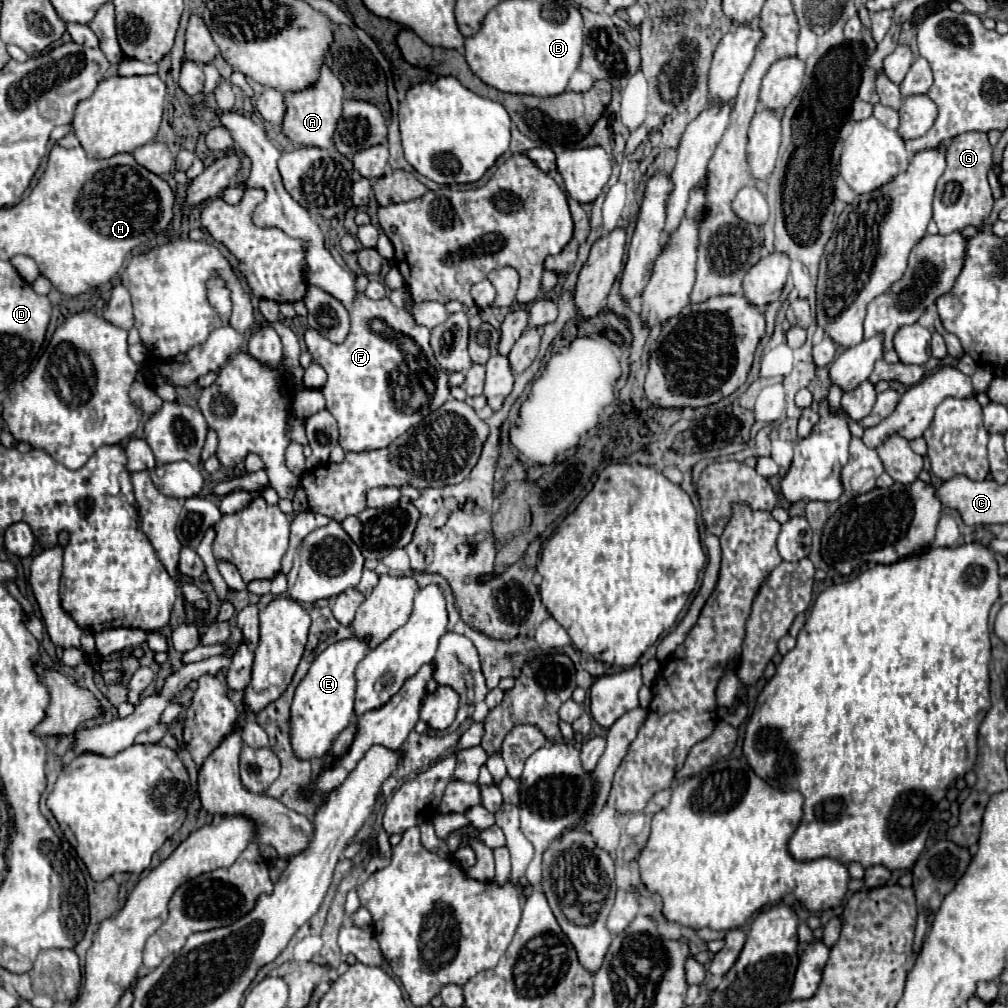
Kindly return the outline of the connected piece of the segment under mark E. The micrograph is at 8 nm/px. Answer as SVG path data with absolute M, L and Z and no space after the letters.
M350 637L326 647L300 681L290 707L290 745L298 759L314 761L328 755L332 743L354 719L354 669L368 655L368 645Z

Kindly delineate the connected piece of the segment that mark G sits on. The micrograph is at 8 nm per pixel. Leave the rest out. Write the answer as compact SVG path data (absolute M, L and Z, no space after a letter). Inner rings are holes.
M968 131L952 139L948 147L948 167L938 179L934 195L934 221L940 229L940 235L960 231L966 225L980 225L994 205L994 197L986 179L986 173L992 165L992 145L982 131ZM950 185L950 191L946 191Z

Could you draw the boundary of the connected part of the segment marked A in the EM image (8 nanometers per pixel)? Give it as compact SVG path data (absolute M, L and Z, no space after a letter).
M322 65L320 75L312 87L306 87L304 91L294 91L294 93L284 93L286 101L286 113L282 121L282 131L284 135L300 145L316 145L322 149L328 149L332 145L332 135L336 129L336 121L342 115L342 83L332 75L332 71Z

